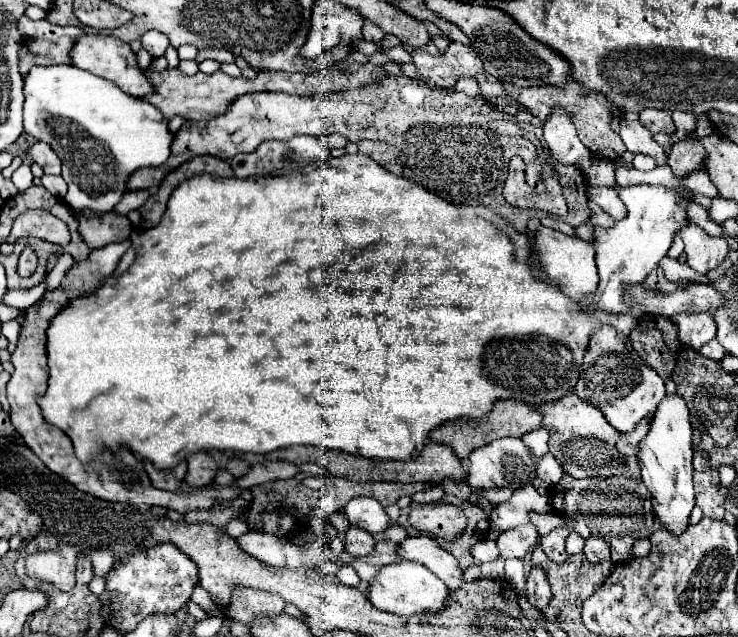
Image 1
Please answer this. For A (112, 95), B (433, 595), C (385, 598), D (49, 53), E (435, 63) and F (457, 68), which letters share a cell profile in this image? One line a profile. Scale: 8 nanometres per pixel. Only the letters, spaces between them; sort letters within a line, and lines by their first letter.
A
B C
D
E F

